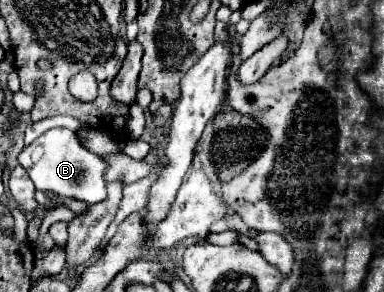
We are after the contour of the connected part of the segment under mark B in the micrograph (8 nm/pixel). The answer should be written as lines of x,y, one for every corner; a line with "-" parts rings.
49,129
25,147
17,159
19,165
27,169
35,189
39,191
53,191
61,197
73,197
85,203
101,203
107,197
103,179
105,163
95,153
85,149
77,135
69,129

